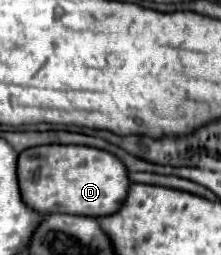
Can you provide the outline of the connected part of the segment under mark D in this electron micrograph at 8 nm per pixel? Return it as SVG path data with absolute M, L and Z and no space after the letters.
M35 146L19 154L19 186L23 200L37 212L109 216L121 210L129 194L129 170L107 150L91 146Z

